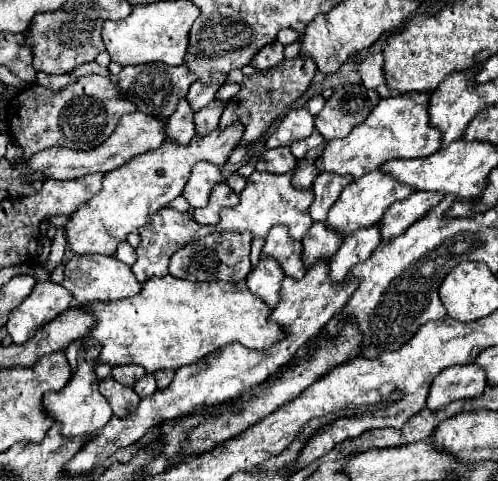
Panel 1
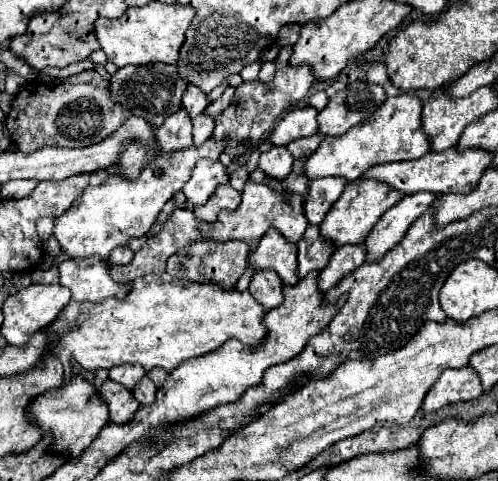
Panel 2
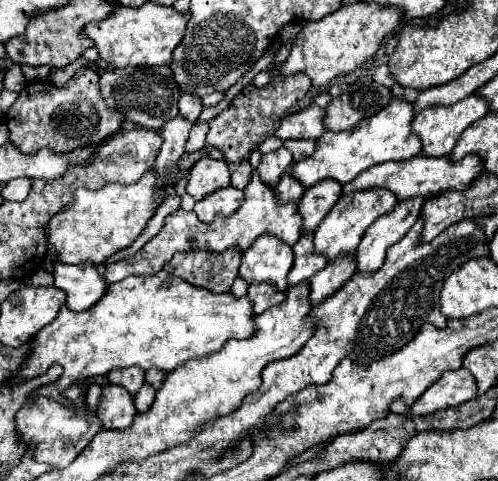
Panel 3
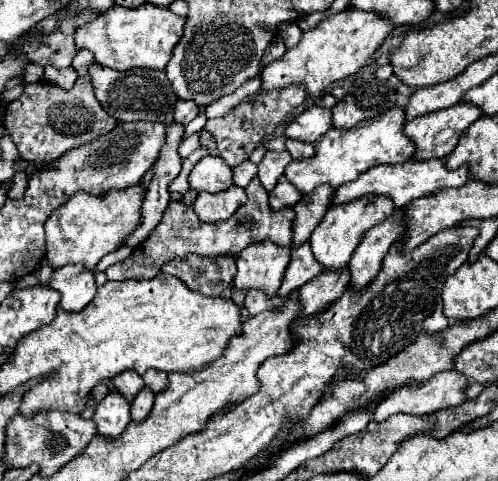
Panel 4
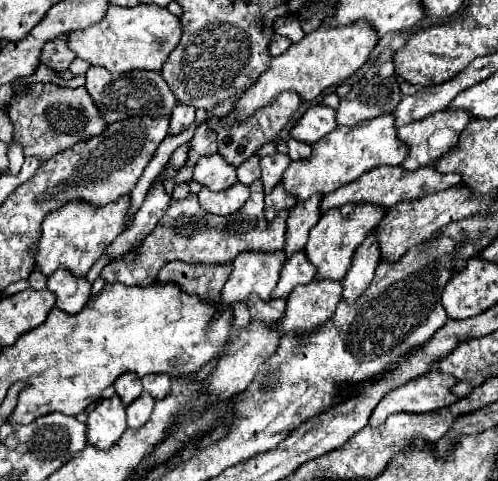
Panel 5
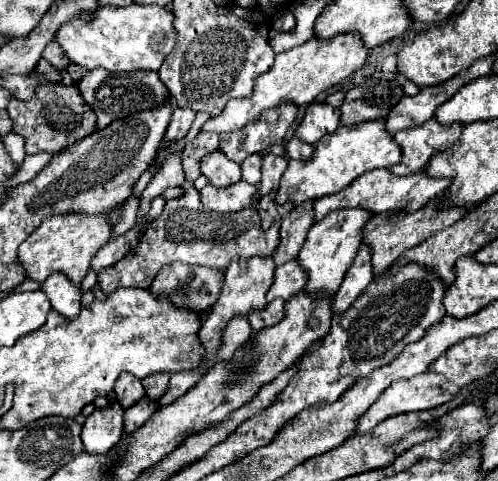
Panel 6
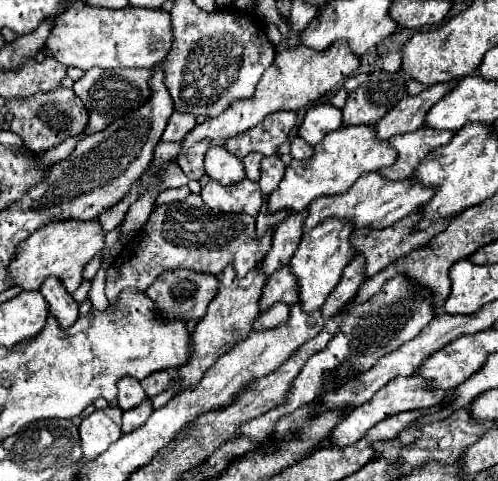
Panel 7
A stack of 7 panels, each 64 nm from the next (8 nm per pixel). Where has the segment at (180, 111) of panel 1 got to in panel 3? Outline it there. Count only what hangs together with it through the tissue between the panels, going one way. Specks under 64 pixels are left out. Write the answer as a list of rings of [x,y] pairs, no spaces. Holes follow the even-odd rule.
[[[180,114],[176,118],[168,120],[168,124],[164,124],[160,128],[162,150],[160,150],[156,164],[154,164],[160,178],[164,178],[166,172],[170,172],[170,176],[172,176],[172,170],[178,170],[176,160],[180,158],[180,152],[184,152],[184,144],[188,140],[190,128],[192,128],[192,122],[184,120]]]

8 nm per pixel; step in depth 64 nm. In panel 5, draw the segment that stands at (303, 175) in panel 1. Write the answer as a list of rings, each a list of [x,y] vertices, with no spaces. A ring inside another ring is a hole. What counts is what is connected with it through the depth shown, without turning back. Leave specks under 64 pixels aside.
[[[282,182],[266,196],[266,218],[272,220],[280,210],[290,210],[296,204],[296,196],[288,194],[282,186]]]

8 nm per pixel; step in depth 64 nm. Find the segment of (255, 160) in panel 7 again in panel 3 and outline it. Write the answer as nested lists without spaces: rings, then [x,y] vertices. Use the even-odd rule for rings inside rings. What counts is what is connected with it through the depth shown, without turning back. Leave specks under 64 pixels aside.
[[[248,160],[240,162],[240,166],[234,168],[232,172],[232,186],[238,190],[244,190],[244,186],[250,182],[250,176],[252,176],[252,166],[248,164]]]

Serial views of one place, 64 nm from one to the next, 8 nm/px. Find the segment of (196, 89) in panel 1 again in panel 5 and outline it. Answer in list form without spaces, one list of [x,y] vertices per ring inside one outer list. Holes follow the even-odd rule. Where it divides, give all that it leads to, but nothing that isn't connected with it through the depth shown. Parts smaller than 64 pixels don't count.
[[[176,104],[172,118],[170,118],[170,134],[180,134],[188,124],[192,124],[194,112],[196,108],[192,108],[190,104]]]

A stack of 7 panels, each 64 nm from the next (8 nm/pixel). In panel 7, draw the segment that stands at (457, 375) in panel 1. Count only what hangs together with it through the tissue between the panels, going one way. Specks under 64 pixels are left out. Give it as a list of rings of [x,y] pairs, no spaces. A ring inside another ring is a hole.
[[[400,376],[400,378],[396,378],[396,380],[390,380],[388,386],[384,386],[380,392],[376,392],[376,396],[374,396],[368,404],[356,408],[352,414],[348,414],[348,416],[332,430],[330,440],[332,440],[332,444],[336,444],[336,446],[348,446],[348,444],[360,440],[372,426],[376,426],[376,424],[382,422],[384,418],[394,416],[394,414],[400,414],[400,412],[408,412],[408,410],[430,408],[430,406],[440,404],[444,398],[446,398],[446,392],[444,392],[444,390],[432,390],[432,388],[428,388],[428,380],[424,380],[422,376],[410,376],[410,378]]]

